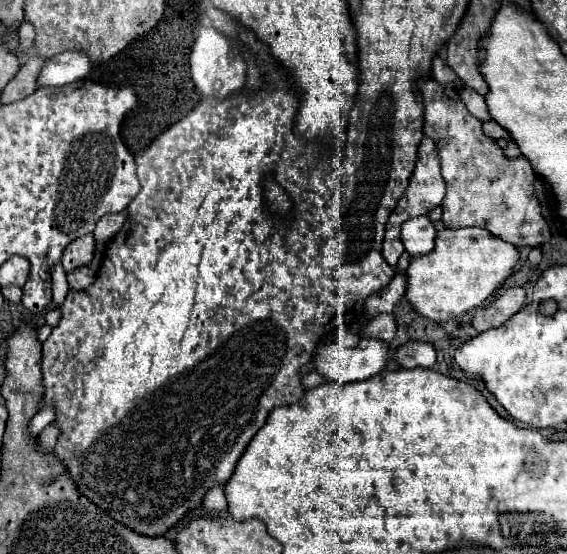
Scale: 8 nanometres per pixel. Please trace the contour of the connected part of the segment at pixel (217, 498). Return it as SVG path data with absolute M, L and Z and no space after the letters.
M215 485L211 493L203 499L203 507L207 509L209 515L225 515L227 513L227 501L223 495L223 485Z

